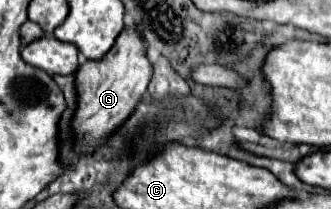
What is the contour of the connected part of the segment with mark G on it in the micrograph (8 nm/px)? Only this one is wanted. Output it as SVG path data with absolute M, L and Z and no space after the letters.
M123 30L115 42L115 46L101 60L87 60L75 72L75 92L77 92L77 108L71 118L71 138L77 144L77 154L93 154L97 148L105 146L111 134L133 114L137 104L141 102L151 80L151 64L145 58L145 46L139 32Z

